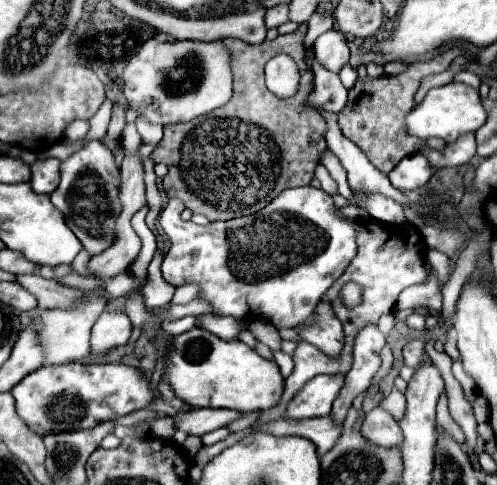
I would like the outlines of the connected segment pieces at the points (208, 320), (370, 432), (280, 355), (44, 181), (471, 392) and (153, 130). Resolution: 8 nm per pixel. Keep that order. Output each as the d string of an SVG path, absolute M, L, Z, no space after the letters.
M207 314L207 316L199 318L199 324L201 324L201 328L213 332L215 336L219 336L223 340L239 340L239 332L243 330L239 326L239 322L235 318L229 318L229 316L227 318L215 318L215 316Z
M373 408L361 426L361 434L369 444L391 448L401 444L401 428L399 424L381 408Z
M273 352L273 358L275 358L275 362L279 364L281 374L283 374L283 376L291 376L291 372L293 372L293 358L287 356L285 352Z
M39 158L31 164L31 186L39 194L51 194L59 184L59 166L57 158Z
M455 360L455 362L453 362L453 376L459 380L459 384L461 384L461 388L463 388L463 394L465 394L465 398L467 398L467 402L473 404L475 398L477 398L475 382L473 382L473 378L463 370L461 360Z
M141 116L136 120L136 127L143 144L158 144L163 138L163 126L151 124Z

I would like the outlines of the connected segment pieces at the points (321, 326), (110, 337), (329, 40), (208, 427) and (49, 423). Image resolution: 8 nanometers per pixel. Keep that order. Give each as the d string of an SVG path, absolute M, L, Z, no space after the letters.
M325 300L319 302L315 314L313 314L313 324L303 328L299 332L299 336L317 346L323 354L329 354L329 356L339 356L339 352L343 350L343 344L345 344L345 336L343 336L343 326L339 324L337 316L333 314L331 306L325 304Z
M105 310L93 326L91 352L93 354L105 354L107 350L111 350L115 346L127 344L131 330L133 330L133 326L125 314Z
M335 28L323 32L315 40L313 50L315 50L317 60L333 72L339 72L339 68L349 62L349 46L345 42L345 36L341 32L337 32Z
M191 408L181 410L173 416L175 426L191 436L203 436L217 428L229 426L231 422L239 420L243 414L235 410L217 410L217 408Z
M49 364L27 374L11 390L19 418L37 436L77 432L147 408L153 394L143 376L125 364Z

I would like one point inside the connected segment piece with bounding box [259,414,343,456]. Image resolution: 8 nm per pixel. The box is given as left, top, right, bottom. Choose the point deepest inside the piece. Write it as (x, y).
(320, 431)

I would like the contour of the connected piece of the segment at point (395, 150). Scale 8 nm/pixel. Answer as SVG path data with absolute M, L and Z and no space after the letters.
M447 48L445 52L441 52L429 60L409 64L407 72L403 72L399 76L383 74L377 78L371 78L371 76L365 76L363 80L357 78L355 86L349 90L349 102L341 112L343 134L351 142L355 142L379 170L381 170L381 166L397 166L401 162L401 158L405 158L409 154L417 154L427 148L443 150L445 148L443 140L419 140L419 138L411 136L407 132L407 128L403 128L403 118L415 104L413 96L415 96L421 80L433 72L447 70L447 66L457 56L463 56L461 48Z

